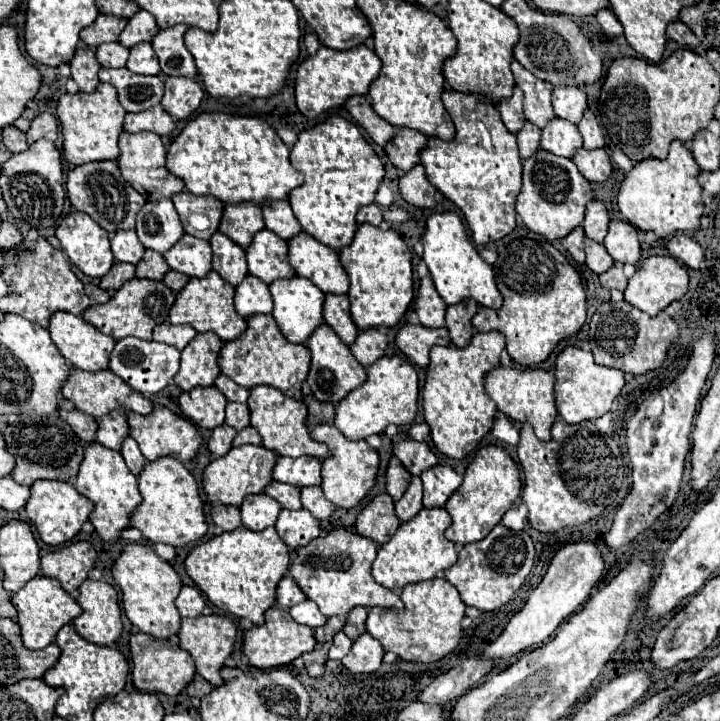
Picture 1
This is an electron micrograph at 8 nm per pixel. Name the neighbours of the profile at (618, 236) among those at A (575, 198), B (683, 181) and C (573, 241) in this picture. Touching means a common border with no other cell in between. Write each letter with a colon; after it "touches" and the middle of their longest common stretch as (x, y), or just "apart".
A: apart
B: touches (631, 224)
C: apart

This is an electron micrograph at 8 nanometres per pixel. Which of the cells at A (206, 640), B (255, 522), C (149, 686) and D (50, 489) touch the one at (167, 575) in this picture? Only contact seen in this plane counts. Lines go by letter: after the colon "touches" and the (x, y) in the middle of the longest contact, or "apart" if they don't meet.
A: touches (179, 627)
B: apart
C: touches (153, 636)
D: apart

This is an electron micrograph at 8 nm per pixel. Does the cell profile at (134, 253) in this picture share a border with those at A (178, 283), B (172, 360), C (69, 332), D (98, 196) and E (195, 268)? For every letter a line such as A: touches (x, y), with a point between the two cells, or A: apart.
A: apart
B: apart
C: apart
D: touches (122, 229)
E: apart

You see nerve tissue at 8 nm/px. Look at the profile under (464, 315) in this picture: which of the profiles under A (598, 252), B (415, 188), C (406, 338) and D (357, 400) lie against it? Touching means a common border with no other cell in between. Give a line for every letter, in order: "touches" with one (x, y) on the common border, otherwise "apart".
A: apart
B: apart
C: touches (449, 336)
D: apart

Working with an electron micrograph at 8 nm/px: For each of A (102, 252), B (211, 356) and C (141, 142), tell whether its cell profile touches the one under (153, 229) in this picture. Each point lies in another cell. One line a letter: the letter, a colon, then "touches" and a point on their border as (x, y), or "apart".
A: apart
B: apart
C: touches (159, 200)

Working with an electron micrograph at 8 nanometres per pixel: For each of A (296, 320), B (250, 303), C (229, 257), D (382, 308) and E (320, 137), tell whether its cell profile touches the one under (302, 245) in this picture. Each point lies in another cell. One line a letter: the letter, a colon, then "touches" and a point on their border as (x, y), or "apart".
A: touches (312, 282)
B: apart
C: apart
D: touches (345, 271)
E: touches (319, 241)

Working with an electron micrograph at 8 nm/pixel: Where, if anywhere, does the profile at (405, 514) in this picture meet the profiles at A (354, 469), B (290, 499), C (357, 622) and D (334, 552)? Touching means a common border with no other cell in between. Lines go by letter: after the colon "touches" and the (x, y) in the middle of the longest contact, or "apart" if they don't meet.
A: apart
B: apart
C: apart
D: apart

